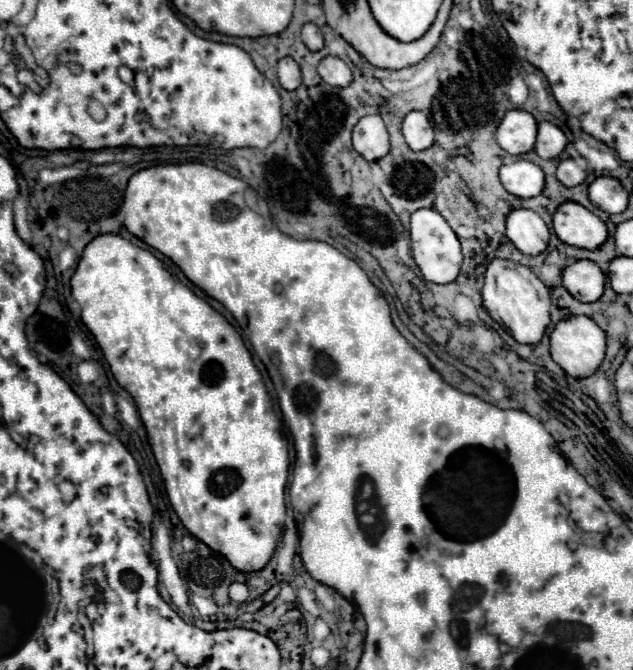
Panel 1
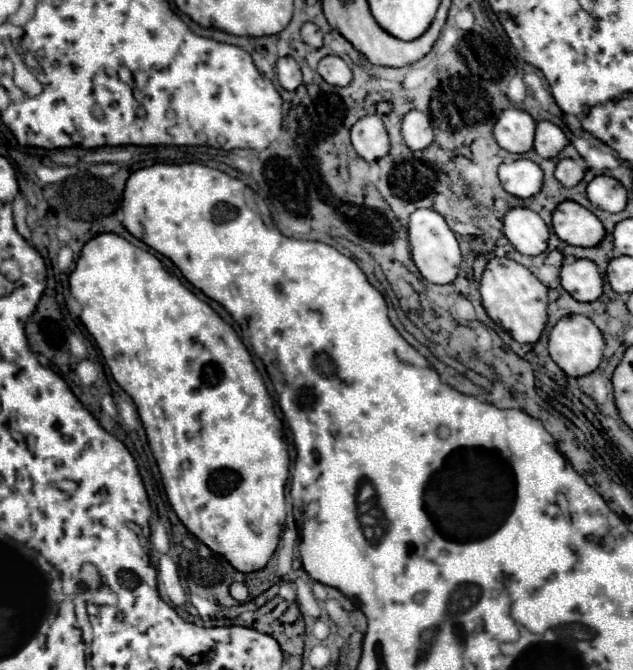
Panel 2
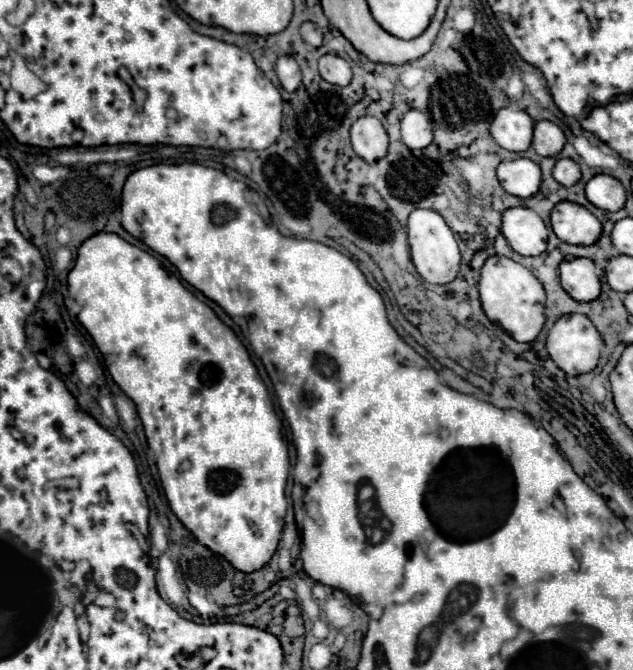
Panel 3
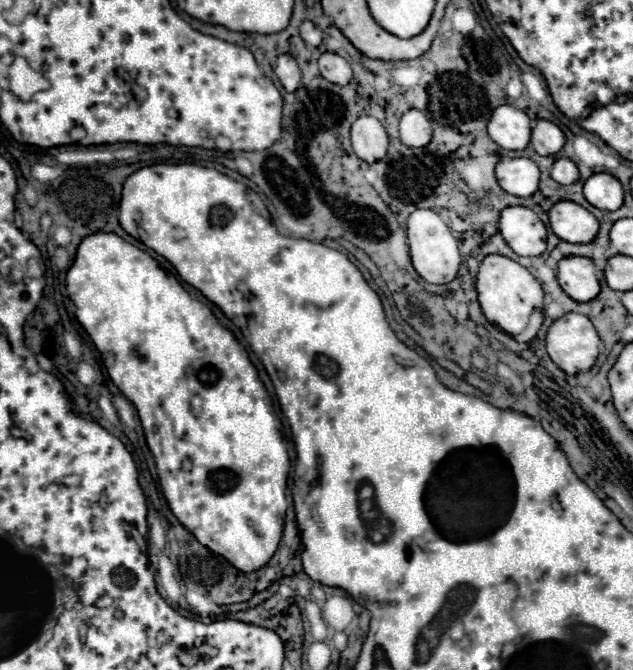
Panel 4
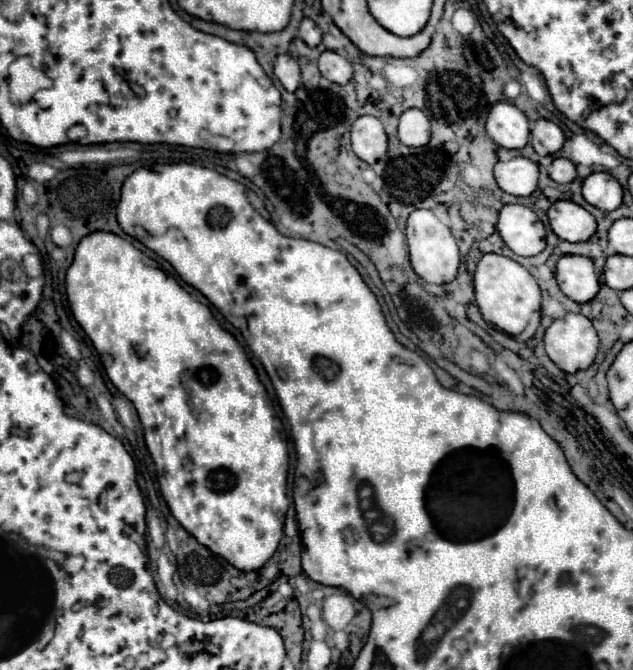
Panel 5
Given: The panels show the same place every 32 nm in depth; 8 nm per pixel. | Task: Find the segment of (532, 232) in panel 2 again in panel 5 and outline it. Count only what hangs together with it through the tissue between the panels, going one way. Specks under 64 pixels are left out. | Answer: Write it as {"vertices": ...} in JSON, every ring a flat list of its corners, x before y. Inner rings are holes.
{"vertices":[[504,206,500,210,496,230,506,246,518,256,536,256,546,248,546,228,526,206]]}

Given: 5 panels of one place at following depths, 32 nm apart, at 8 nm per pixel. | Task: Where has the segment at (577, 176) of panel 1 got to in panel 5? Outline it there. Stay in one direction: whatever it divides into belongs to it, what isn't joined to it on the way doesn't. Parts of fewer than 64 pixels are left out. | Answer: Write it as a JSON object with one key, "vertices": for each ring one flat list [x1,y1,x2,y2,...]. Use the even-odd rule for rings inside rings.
{"vertices":[[556,158,550,166,550,178,558,184,570,184,576,178,576,166,568,158]]}

